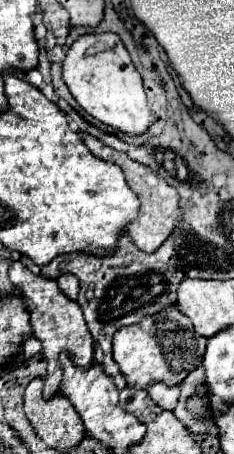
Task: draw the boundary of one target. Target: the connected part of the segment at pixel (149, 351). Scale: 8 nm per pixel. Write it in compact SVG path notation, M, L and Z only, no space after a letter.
M176 306L164 308L164 312L148 314L148 316L144 316L142 324L130 324L128 328L120 328L112 338L112 354L114 354L114 360L120 366L122 374L126 376L128 386L144 388L144 390L148 386L152 386L154 382L180 384L192 370L196 370L202 364L204 348L206 348L206 338L200 338L200 334L194 332L190 320Z

